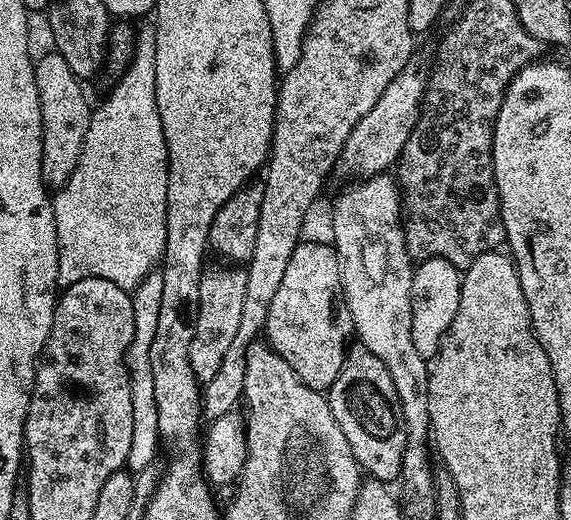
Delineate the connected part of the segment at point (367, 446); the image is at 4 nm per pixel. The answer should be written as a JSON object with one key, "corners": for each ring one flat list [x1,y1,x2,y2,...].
{"corners":[[361,345,351,346,336,381,328,388,328,398,332,417,336,417,336,425,340,425,344,437,348,437,348,445,359,468,372,479,397,480,406,433,402,426,402,406,400,397,396,397,396,385,388,369,380,362,380,357,368,353,368,349]]}

